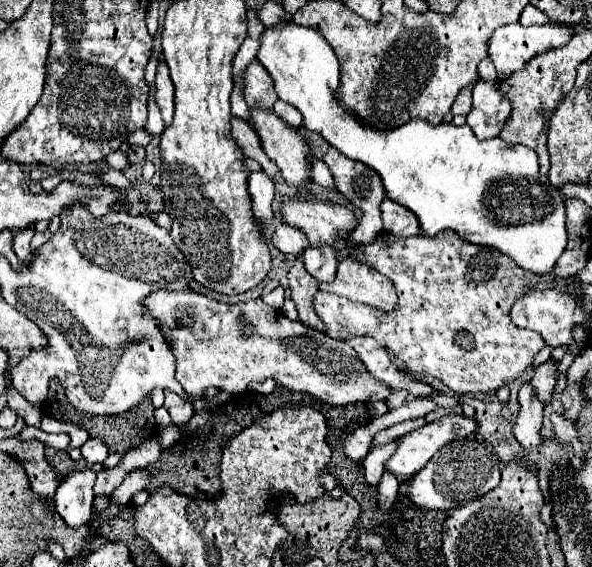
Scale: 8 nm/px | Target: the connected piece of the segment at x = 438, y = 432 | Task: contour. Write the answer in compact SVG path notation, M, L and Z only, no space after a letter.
M445 415L445 417L441 417L441 419L435 419L435 421L427 423L427 425L423 425L421 429L415 429L415 431L411 431L411 433L407 433L407 435L403 435L403 437L399 439L397 451L395 451L393 457L387 461L387 469L389 469L391 473L395 473L395 477L397 477L399 481L403 481L405 477L411 477L411 475L415 475L419 469L423 469L423 467L427 465L427 461L429 461L441 447L449 445L449 443L455 441L455 439L465 439L465 437L471 435L475 429L477 429L475 421L473 421L473 419L467 419L467 417L463 415Z

